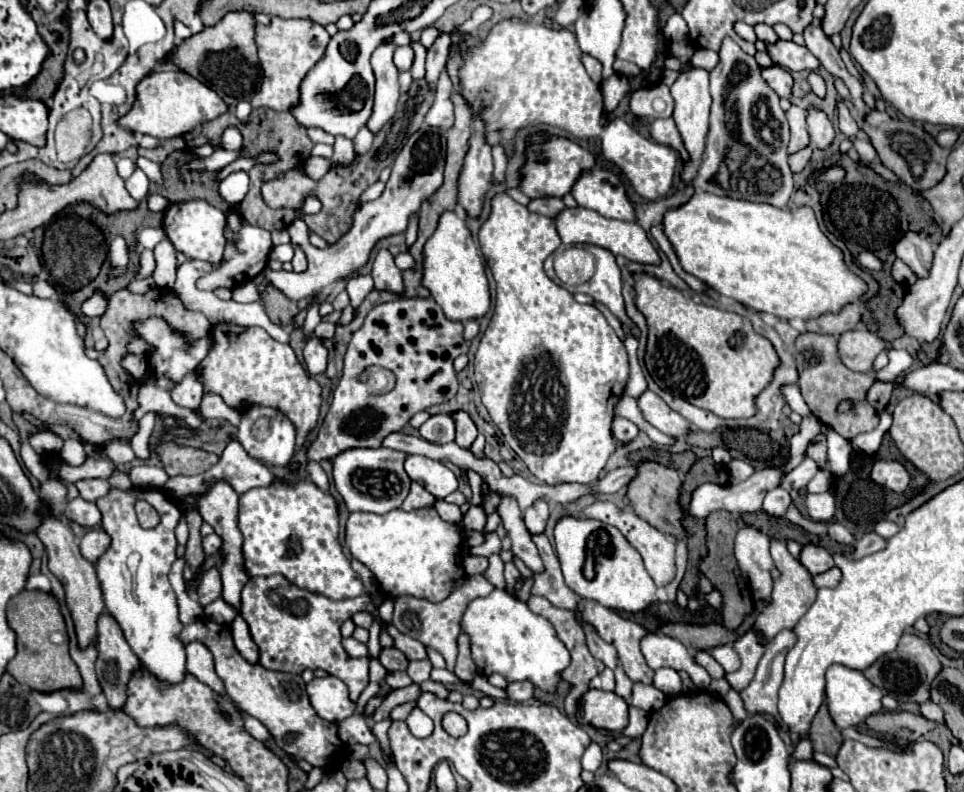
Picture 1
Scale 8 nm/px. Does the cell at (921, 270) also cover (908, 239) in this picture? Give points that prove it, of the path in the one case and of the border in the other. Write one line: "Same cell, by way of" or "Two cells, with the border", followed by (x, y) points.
Same cell, by way of (912, 255)

